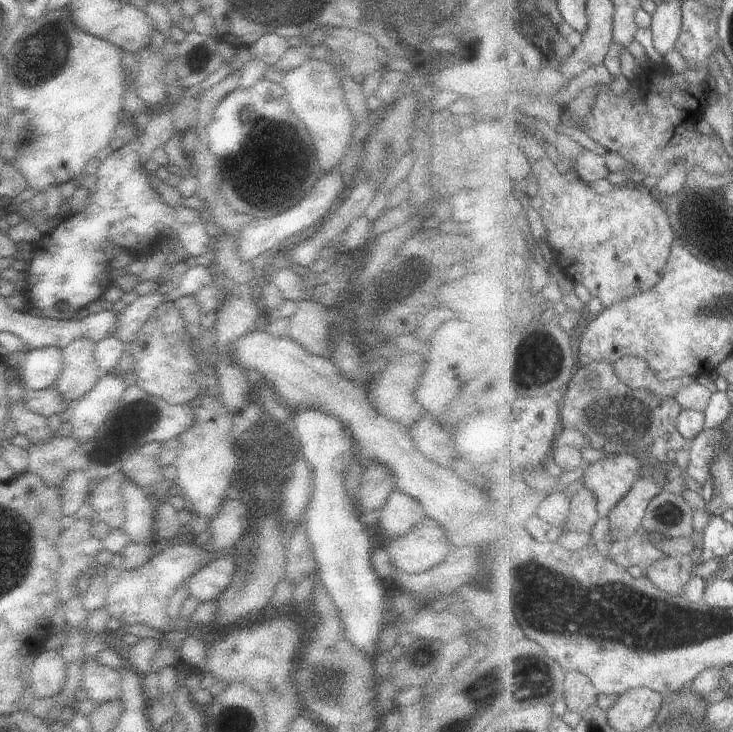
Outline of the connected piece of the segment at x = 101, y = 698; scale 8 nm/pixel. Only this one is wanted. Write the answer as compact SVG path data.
M86 656L82 666L83 682L81 687L87 692L89 704L112 701L123 697L119 672L104 666L96 657Z

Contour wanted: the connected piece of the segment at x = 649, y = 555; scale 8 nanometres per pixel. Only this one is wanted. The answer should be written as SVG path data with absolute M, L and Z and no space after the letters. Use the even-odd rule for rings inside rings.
M642 531L631 536L628 540L616 542L612 546L612 558L624 568L640 566L649 569L658 560L664 560L668 556L652 540L648 540L648 533L643 533Z

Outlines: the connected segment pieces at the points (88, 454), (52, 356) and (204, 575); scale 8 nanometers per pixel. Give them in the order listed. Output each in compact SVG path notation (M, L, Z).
M140 386L127 388L121 406L113 416L102 424L97 437L84 445L78 445L68 434L66 438L52 438L50 441L30 442L27 449L29 469L54 487L63 487L68 474L82 469L95 470L102 476L111 477L123 470L124 462L140 446L157 441L162 444L185 434L196 423L190 405L172 405L155 395L147 394Z
M55 347L31 349L23 363L22 384L40 391L54 387L63 370L63 353Z
M232 556L218 558L189 580L189 597L202 603L217 600L232 583L236 570Z

